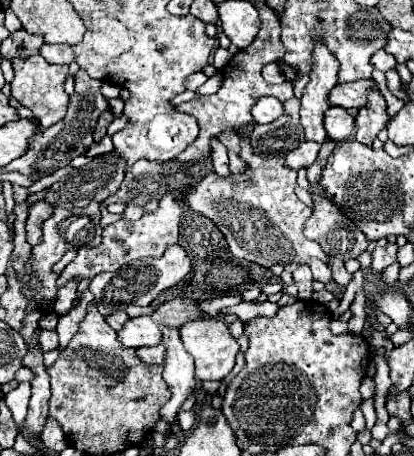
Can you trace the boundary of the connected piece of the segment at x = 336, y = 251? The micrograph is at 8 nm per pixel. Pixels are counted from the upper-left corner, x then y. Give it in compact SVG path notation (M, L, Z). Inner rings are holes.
M334 140L324 142L316 162L308 168L308 180L310 180L310 194L312 194L312 200L314 200L314 212L312 212L312 218L308 218L308 222L304 226L304 236L314 240L314 242L318 242L328 256L332 256L332 258L336 258L340 262L348 262L350 258L358 258L366 250L368 240L366 240L366 236L354 224L348 224L348 218L330 200L324 200L320 196L320 188L316 188L316 180L320 180L320 172L322 172L324 164L326 164L326 160L332 154L334 148L336 148Z

